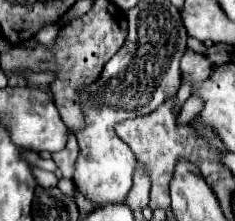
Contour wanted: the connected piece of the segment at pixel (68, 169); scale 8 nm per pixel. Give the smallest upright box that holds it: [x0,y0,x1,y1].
[53,133,79,179]

